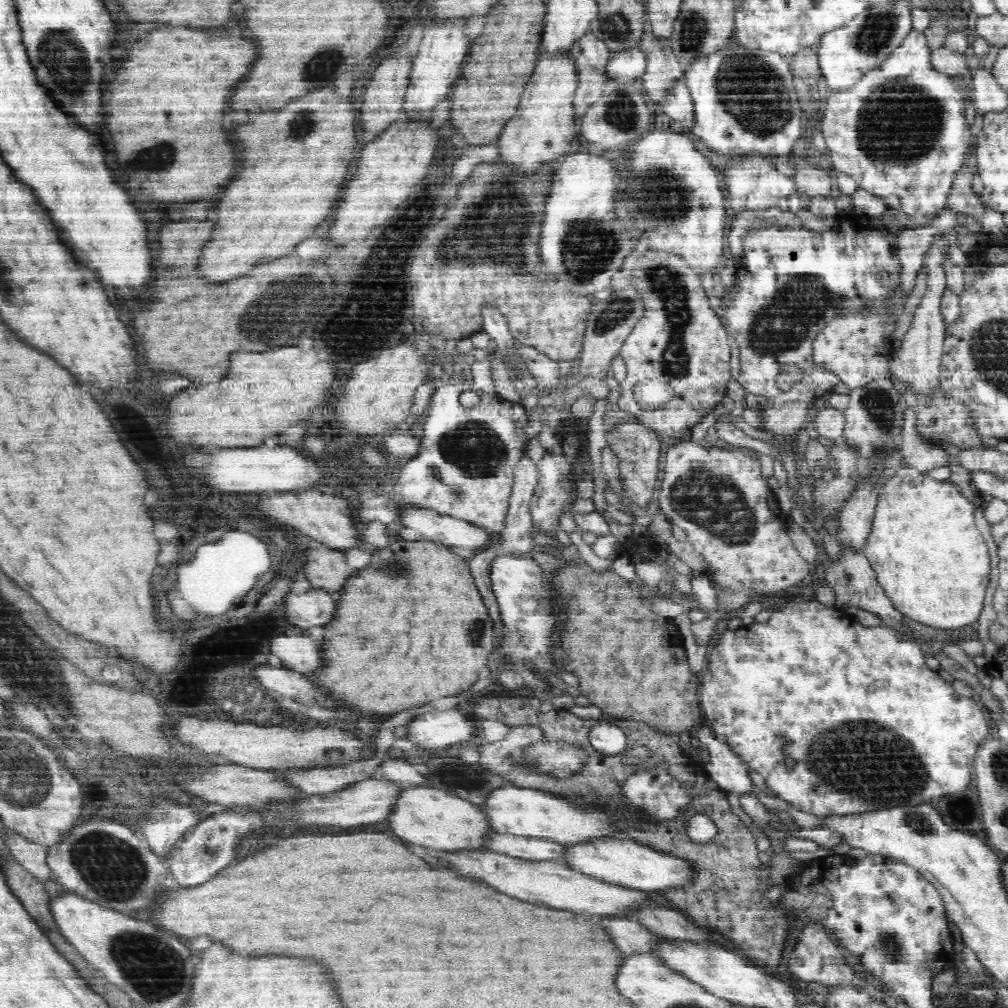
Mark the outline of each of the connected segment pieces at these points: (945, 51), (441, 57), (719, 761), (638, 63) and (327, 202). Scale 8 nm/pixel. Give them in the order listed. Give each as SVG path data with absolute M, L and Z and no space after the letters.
M944 46L934 49L931 52L930 66L932 70L949 74L950 76L963 75L963 82L968 90L973 86L971 71L968 68L968 52L955 52Z
M432 22L426 26L424 40L419 45L420 52L412 63L412 72L404 99L404 112L411 112L411 116L430 116L432 110L440 104L440 100L450 92L454 80L458 78L460 66L468 52L466 42L466 24L464 22Z
M703 724L698 730L698 742L710 754L710 762L702 765L708 777L724 792L753 792L756 788L748 773L748 764L732 748L718 739L711 728Z
M630 48L612 55L604 67L609 78L642 76L647 63L647 53L642 48Z
M326 86L292 100L278 112L248 112L246 126L242 124L232 134L232 140L240 144L242 162L216 208L218 222L208 244L202 248L200 260L202 278L216 282L234 280L236 276L248 274L256 264L266 264L268 260L286 256L292 246L312 236L314 228L332 212L330 208L340 200L342 186L346 184L344 176L350 168L350 162L344 162L344 158L352 160L354 154L356 112L352 110L350 100L340 102L334 88Z

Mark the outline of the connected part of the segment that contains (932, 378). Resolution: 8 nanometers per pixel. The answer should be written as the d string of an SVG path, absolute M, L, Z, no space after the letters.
M949 231L932 238L933 244L924 255L923 269L927 270L928 290L915 310L911 326L904 335L899 351L890 355L889 360L891 373L900 377L900 380L906 380L919 396L928 396L932 394L932 388L938 388L939 365L943 356L946 328L941 313L941 300L947 288L942 264L950 247L948 233Z

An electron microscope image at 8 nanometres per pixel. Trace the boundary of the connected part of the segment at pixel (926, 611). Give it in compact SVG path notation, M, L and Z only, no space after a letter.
M907 465L884 484L863 552L885 595L904 616L936 629L961 629L978 621L988 588L990 552L974 523L974 509L983 503L983 497L979 493L976 495L977 500L971 502L952 481L934 480Z

